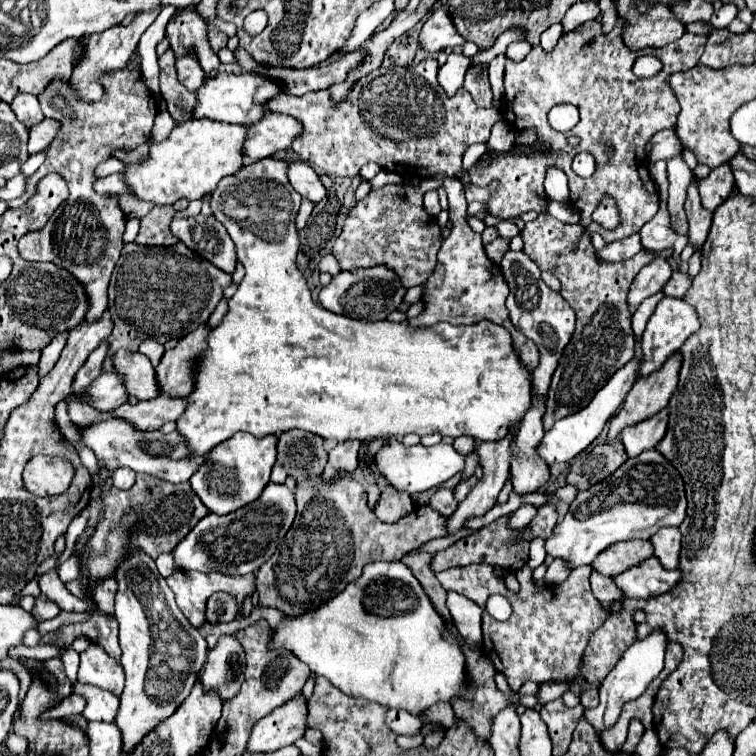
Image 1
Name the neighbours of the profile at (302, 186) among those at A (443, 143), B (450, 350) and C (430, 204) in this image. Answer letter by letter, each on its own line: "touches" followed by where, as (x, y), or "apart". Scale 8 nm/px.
A: touches (309, 164)
B: touches (290, 181)
C: apart

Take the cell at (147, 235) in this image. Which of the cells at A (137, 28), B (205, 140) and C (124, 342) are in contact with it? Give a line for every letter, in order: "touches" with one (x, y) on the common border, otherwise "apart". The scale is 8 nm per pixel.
A: apart
B: touches (163, 204)
C: touches (155, 246)

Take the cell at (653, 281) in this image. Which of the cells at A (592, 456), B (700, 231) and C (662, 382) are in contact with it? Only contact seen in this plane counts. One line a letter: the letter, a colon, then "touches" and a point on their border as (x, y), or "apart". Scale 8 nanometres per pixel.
A: apart
B: apart
C: apart

